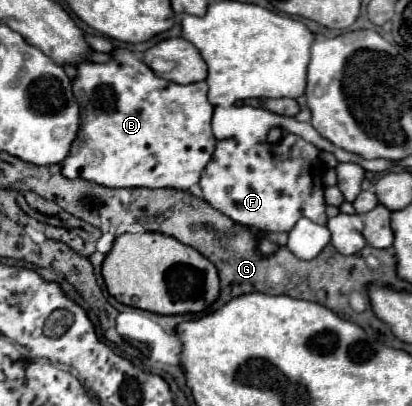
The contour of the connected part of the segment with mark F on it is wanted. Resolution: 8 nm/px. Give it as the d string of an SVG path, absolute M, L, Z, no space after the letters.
M286 132L280 142L246 142L238 136L216 140L214 154L206 164L200 176L202 198L228 218L238 224L256 228L260 232L290 232L300 218L310 218L316 224L326 226L326 202L324 202L324 186L322 186L322 170L324 164L320 160L320 150L306 142L304 138Z

